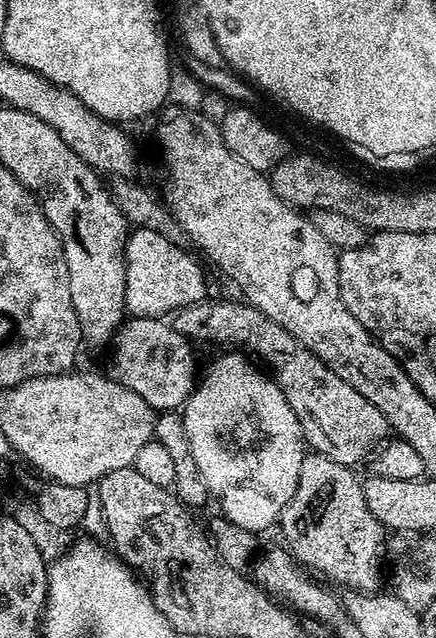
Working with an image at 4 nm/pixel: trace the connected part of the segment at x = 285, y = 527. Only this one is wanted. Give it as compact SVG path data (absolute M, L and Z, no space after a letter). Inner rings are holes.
M315 450L305 454L294 494L280 512L278 528L284 531L283 543L288 551L305 569L321 572L316 574L325 581L345 584L348 590L375 592L381 587L380 555L385 555L386 548L380 543L386 528L364 505L361 481L356 481L352 472L349 465L334 462Z

